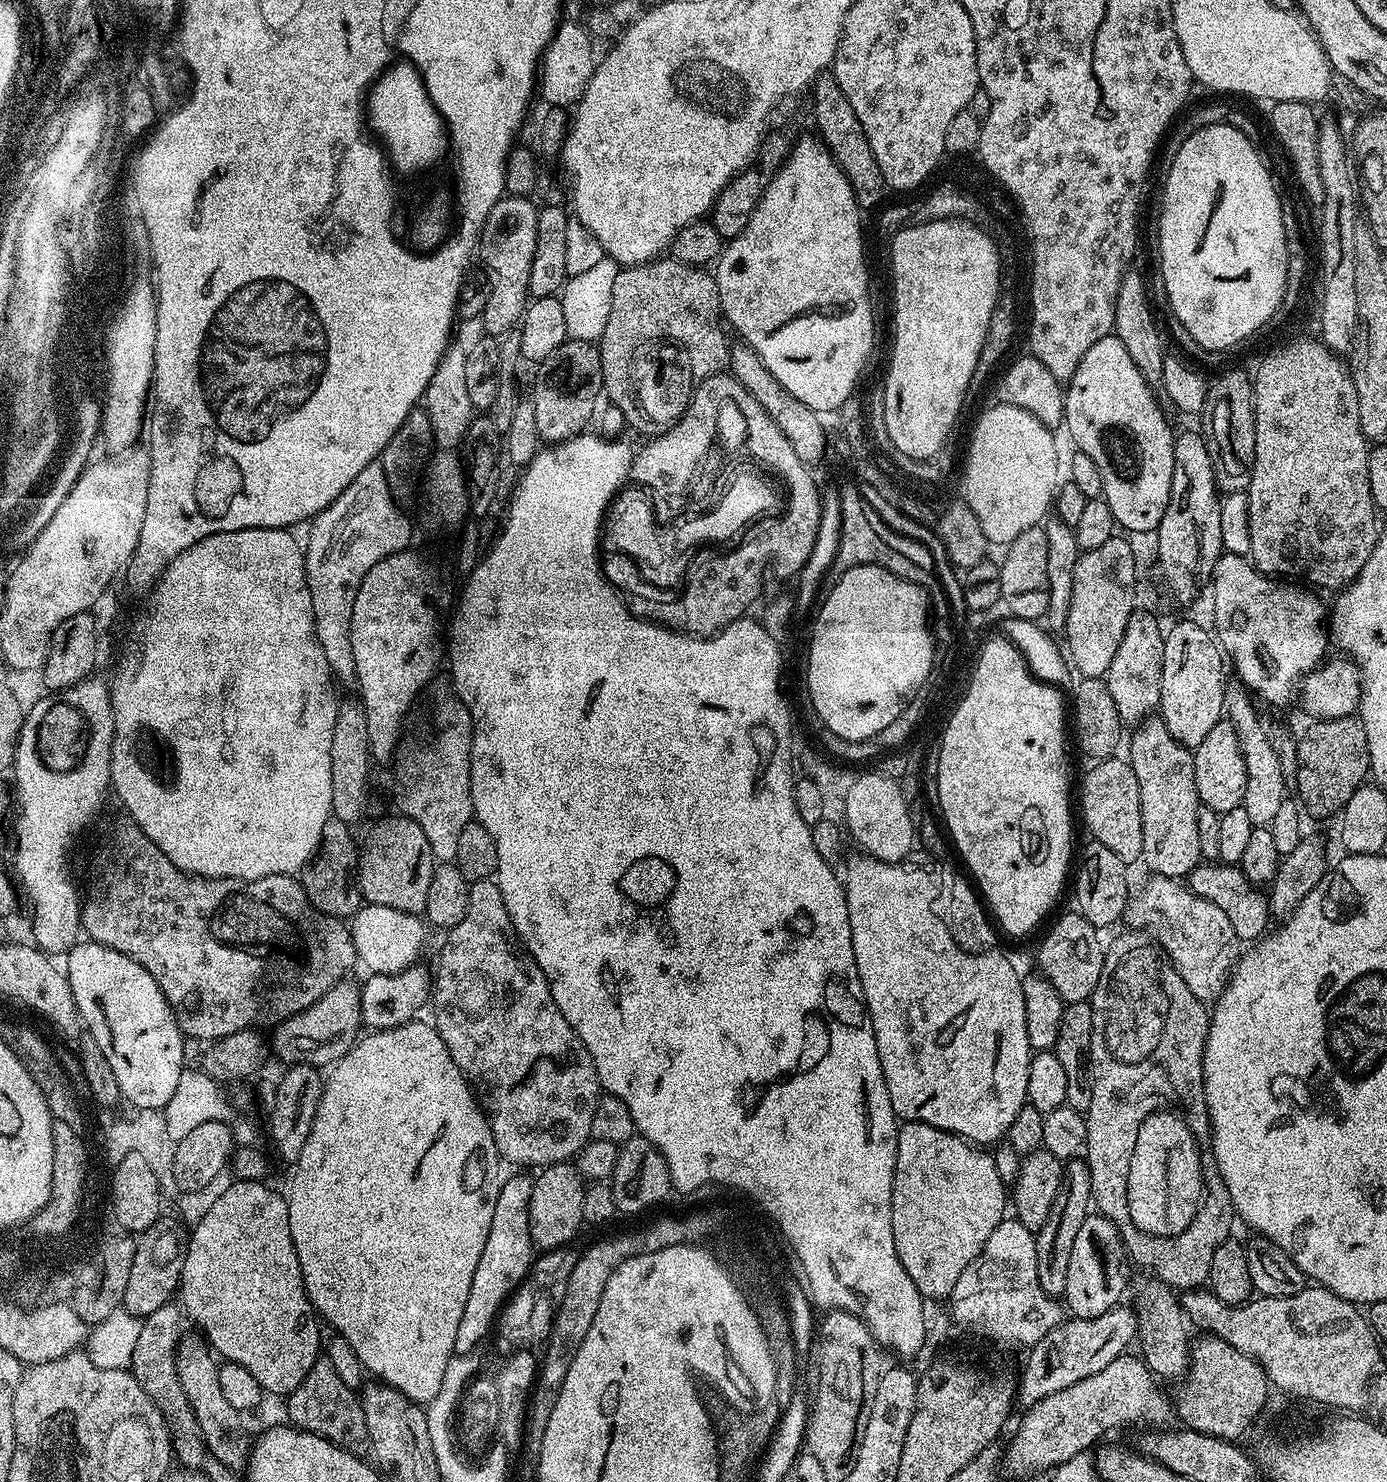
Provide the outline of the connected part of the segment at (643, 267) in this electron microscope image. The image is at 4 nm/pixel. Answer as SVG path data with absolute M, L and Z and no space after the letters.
M657 258L648 264L633 264L619 269L614 278L614 295L610 298L610 318L606 318L606 330L602 330L598 341L600 349L600 361L602 362L602 378L604 379L603 395L608 396L607 403L613 408L617 408L624 415L625 425L629 429L641 432L644 438L660 436L677 424L684 417L684 411L688 408L688 403L692 401L693 391L698 383L708 376L715 376L723 373L728 366L728 350L730 347L729 333L724 333L725 325L722 323L722 313L720 310L720 295L716 285L716 277L711 271L700 266L684 264L680 260L671 258Z

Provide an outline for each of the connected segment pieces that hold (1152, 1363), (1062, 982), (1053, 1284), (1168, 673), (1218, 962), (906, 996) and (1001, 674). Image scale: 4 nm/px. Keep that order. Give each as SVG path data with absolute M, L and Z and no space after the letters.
M1149 1279L1148 1293L1134 1304L1136 1320L1139 1324L1138 1344L1144 1347L1142 1359L1152 1375L1161 1381L1179 1381L1187 1373L1190 1359L1190 1339L1188 1340L1189 1321L1177 1293L1159 1280Z
M1071 910L1048 932L1048 937L1036 952L1039 975L1045 976L1058 990L1065 1005L1077 1004L1083 1000L1091 1001L1092 992L1098 986L1102 974L1105 949L1100 948L1098 930L1079 911Z
M1082 1158L1070 1160L1065 1165L1063 1186L1059 1190L1058 1198L1055 1199L1046 1222L1035 1233L1039 1283L1050 1297L1058 1298L1065 1292L1070 1251L1074 1248L1074 1238L1077 1237L1078 1230L1082 1228L1082 1222L1090 1214L1091 1194L1092 1183L1087 1161Z
M1184 620L1172 629L1169 627L1164 637L1162 694L1158 715L1166 722L1166 730L1170 730L1180 744L1193 750L1225 715L1226 656L1217 637L1209 632L1192 620Z
M1170 876L1151 877L1140 897L1130 904L1130 916L1137 929L1147 929L1155 943L1163 948L1172 965L1182 974L1182 982L1190 986L1194 998L1205 1002L1219 1000L1228 985L1232 969L1242 955L1242 942L1230 926L1230 918L1214 902L1206 902L1188 888L1187 883Z
M855 854L855 855L856 855L856 856L852 856L852 855L849 855L849 856L848 856L848 857L847 857L847 860L846 860L846 865L847 865L847 864L848 864L848 877L847 877L847 876L846 876L846 875L845 875L845 876L844 876L844 877L843 877L843 880L842 880L842 883L843 883L843 886L844 886L844 893L845 893L845 894L846 894L846 906L847 906L847 907L848 907L848 913L849 913L849 914L850 914L850 934L851 934L851 935L852 935L852 941L853 941L853 942L854 942L854 962L855 962L855 963L856 963L856 965L857 965L857 966L858 966L858 978L859 978L859 979L860 979L860 981L861 981L861 982L862 982L862 994L863 994L863 995L864 995L864 1005L865 1005L865 1006L866 1006L866 1007L867 1007L867 1008L868 1008L868 1017L869 1017L869 1018L870 1018L870 1022L871 1022L871 1023L872 1023L872 1029L873 1029L873 1030L874 1030L874 1042L875 1042L875 1043L876 1043L876 1045L877 1045L877 1046L878 1046L878 1062L882 1062L882 1074L883 1074L883 1075L884 1075L884 1081L885 1081L885 1082L886 1082L886 1090L887 1090L887 1091L888 1091L888 1093L889 1093L889 1094L890 1094L890 1106L894 1106L894 1110L895 1110L895 1111L896 1111L896 1114L897 1114L897 1117L899 1117L899 1119L900 1119L900 1120L901 1120L901 1121L904 1121L904 1122L915 1122L915 1123L917 1123L917 1124L929 1124L929 1125L930 1125L930 1126L934 1126L934 1127L935 1127L935 1128L937 1128L937 1129L938 1129L938 1130L946 1130L946 1131L947 1131L947 1132L952 1132L952 1133L953 1133L953 1134L954 1134L954 1135L955 1135L955 1136L960 1136L960 1137L961 1137L961 1138L963 1138L963 1139L964 1139L964 1140L967 1140L967 1141L969 1141L969 1142L971 1142L971 1143L973 1143L973 1144L975 1144L975 1145L977 1145L977 1146L995 1146L995 1145L997 1145L997 1144L999 1144L999 1143L1000 1143L1000 1141L1001 1141L1001 1140L1003 1140L1003 1139L1005 1139L1005 1137L1007 1137L1007 1135L1008 1135L1008 1131L1009 1131L1009 1130L1010 1130L1010 1122L1014 1122L1014 1118L1018 1118L1018 1110L1022 1110L1022 1109L1023 1109L1023 1108L1024 1108L1024 1106L1025 1106L1025 1104L1027 1104L1027 1103L1028 1103L1028 1083L1029 1083L1029 1082L1030 1082L1030 1062L1031 1062L1031 1061L1032 1061L1032 1057L1033 1057L1033 1055L1034 1055L1034 1050L1033 1050L1033 1048L1032 1048L1032 1047L1031 1047L1031 1046L1030 1046L1030 1038L1029 1038L1029 1037L1028 1037L1028 1035L1027 1035L1027 1034L1026 1034L1026 1002L1025 1002L1025 1001L1024 1001L1024 995L1023 995L1023 994L1022 994L1022 976L1021 976L1021 973L1019 973L1019 974L1018 974L1018 973L1016 973L1016 968L1015 968L1015 966L1014 966L1014 965L1012 965L1012 964L1011 964L1011 962L1010 962L1010 961L1008 961L1008 960L1007 960L1007 958L1006 958L1006 957L1004 957L1004 956L1003 956L1003 954L1002 954L1002 953L1000 953L1000 950L993 950L993 951L988 951L988 952L965 952L965 951L964 951L964 950L963 950L963 949L961 949L961 948L960 948L960 947L959 947L959 945L957 945L957 944L956 944L956 942L955 942L955 938L954 938L954 937L952 937L952 936L951 936L951 932L950 932L950 930L949 930L949 929L948 929L948 927L947 927L947 925L945 925L945 924L944 924L944 916L943 916L943 915L941 915L941 913L939 913L939 914L938 914L938 913L936 913L936 899L938 899L938 898L939 898L939 896L940 896L940 898L941 898L941 896L942 896L942 890L941 890L941 894L940 894L940 868L939 868L939 866L938 866L938 865L936 865L936 864L935 864L935 862L934 862L934 861L932 861L932 860L912 860L912 859L913 859L913 858L905 858L905 859L902 859L902 860L893 860L893 861L890 861L890 860L879 860L879 859L878 859L878 858L874 858L874 857L873 857L873 856L870 856L870 855L867 855L867 854Z
M988 638L983 641L984 657L978 662L976 681L970 684L969 694L962 700L960 712L954 713L952 728L946 730L944 756L938 759L938 778L934 799L940 803L940 812L944 815L943 827L950 840L950 835L952 835L952 840L956 843L956 848L960 851L965 866L968 867L967 875L974 881L987 911L992 916L996 915L995 923L1001 929L1004 927L1012 936L1024 936L1027 932L1034 931L1043 922L1044 915L1055 906L1056 899L1059 898L1060 891L1064 888L1064 879L1068 876L1068 863L1072 860L1074 804L1073 801L1072 804L1068 801L1068 756L1064 753L1064 700L1060 697L1061 689L1033 676L1019 649L1009 639L999 639Z

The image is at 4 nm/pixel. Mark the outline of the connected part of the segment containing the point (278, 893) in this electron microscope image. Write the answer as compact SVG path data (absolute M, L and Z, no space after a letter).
M131 822L125 824L125 828L117 834L112 848L106 849L96 860L96 869L93 870L92 881L88 884L88 893L85 891L82 896L80 909L82 932L91 943L101 944L110 950L118 950L118 954L126 954L134 958L138 966L146 969L150 978L158 982L166 1002L172 1007L176 1025L185 1037L192 1039L193 1036L196 1040L204 1040L203 1042L215 1042L247 1028L259 1029L261 1027L259 1024L278 1025L286 1018L318 1002L318 998L322 998L322 994L326 994L330 986L345 979L351 973L348 971L354 966L357 967L358 961L349 925L343 919L317 912L315 906L306 898L304 888L295 875L267 876L257 880L235 880L234 878L216 880L213 876L189 876L187 872L174 866L174 862L170 862L170 858L166 858L166 854L162 854L162 850L158 850L158 846L150 842L150 838L146 838L146 834L138 825Z

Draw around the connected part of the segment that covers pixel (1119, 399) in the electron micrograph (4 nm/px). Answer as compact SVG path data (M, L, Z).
M1113 334L1094 342L1094 346L1086 350L1086 358L1078 362L1078 370L1074 370L1072 379L1067 381L1064 394L1066 429L1072 435L1075 447L1094 458L1094 466L1098 466L1098 474L1102 474L1102 499L1110 506L1117 525L1125 533L1155 533L1162 522L1162 514L1166 514L1166 502L1170 502L1170 478L1174 478L1174 431L1152 392L1155 392L1153 385L1138 374L1138 366L1134 366L1130 354L1126 354L1126 346L1122 346Z

